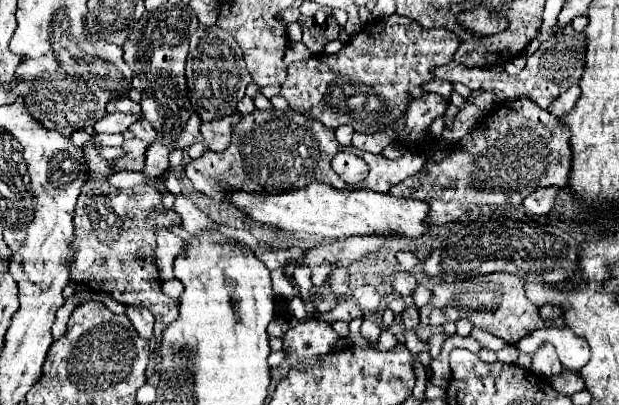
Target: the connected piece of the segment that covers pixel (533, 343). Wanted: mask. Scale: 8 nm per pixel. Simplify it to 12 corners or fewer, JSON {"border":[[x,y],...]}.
{"border":[[567,326],[541,328],[517,343],[519,352],[532,354],[551,342],[569,370],[581,370],[589,346]]}

